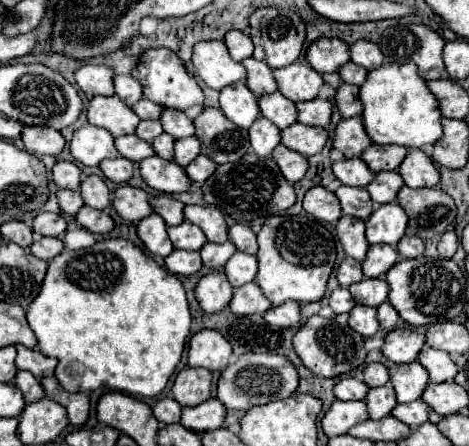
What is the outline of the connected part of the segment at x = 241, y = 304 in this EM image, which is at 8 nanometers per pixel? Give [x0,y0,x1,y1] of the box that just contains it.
[229,283,271,315]

